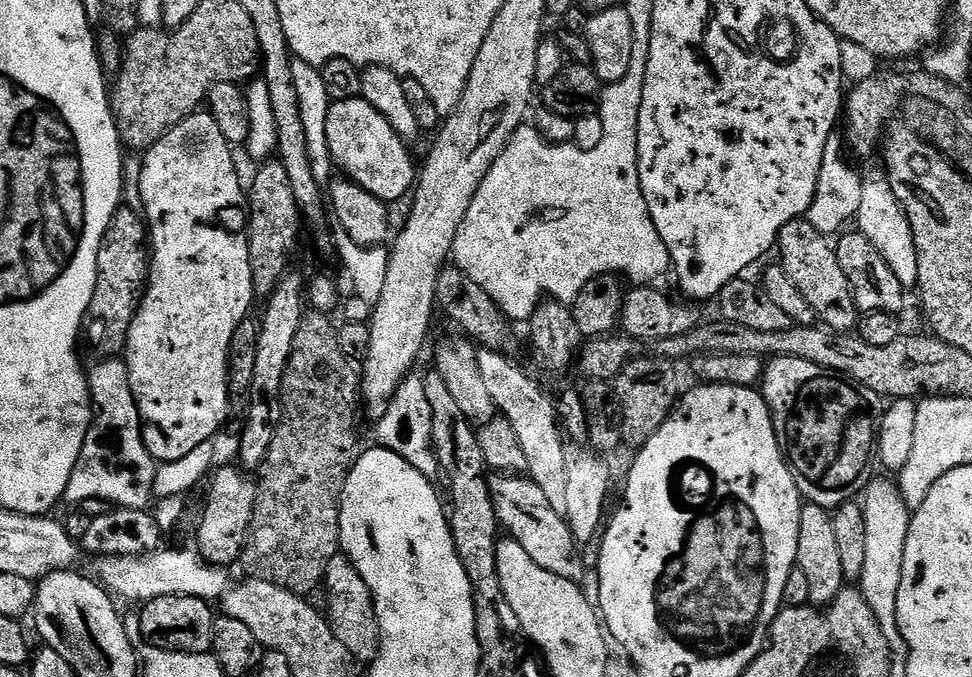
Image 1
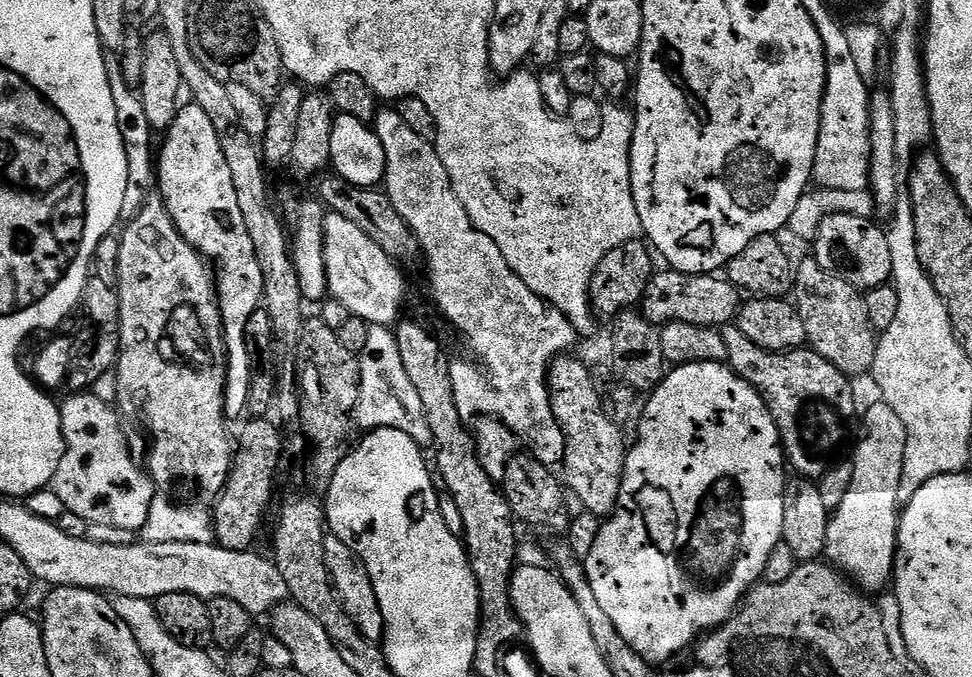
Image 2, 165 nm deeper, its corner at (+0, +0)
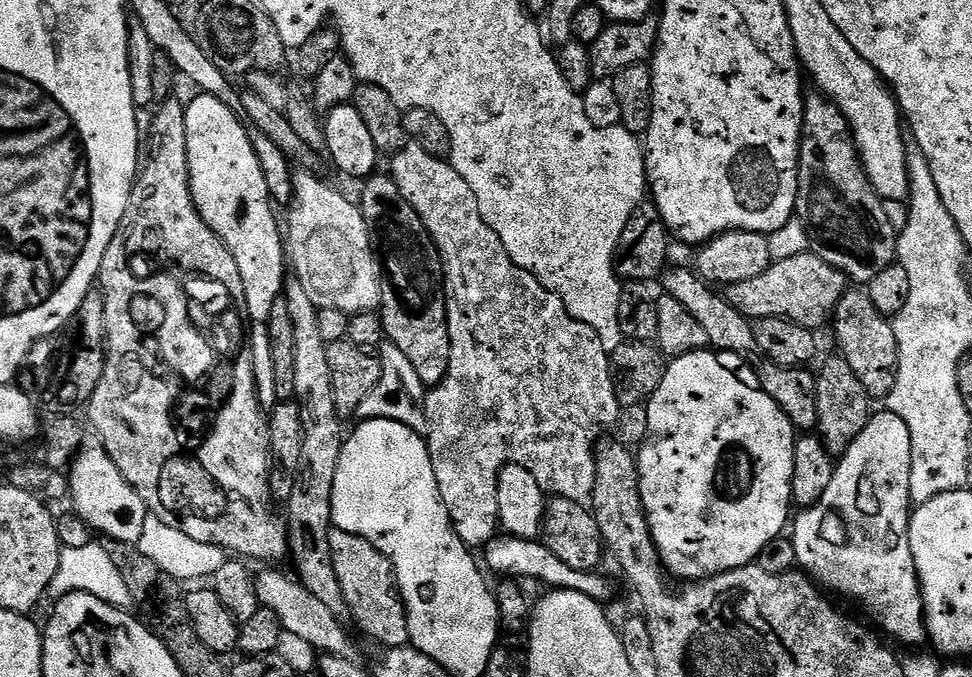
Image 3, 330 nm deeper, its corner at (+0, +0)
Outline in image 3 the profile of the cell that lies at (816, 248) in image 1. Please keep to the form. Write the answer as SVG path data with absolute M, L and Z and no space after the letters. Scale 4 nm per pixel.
M848 290L838 302L830 328L836 331L839 355L850 362L850 370L858 374L858 382L866 386L868 395L873 398L887 398L890 390L894 390L898 366L898 342L893 321L874 310L874 302L870 302L867 291Z

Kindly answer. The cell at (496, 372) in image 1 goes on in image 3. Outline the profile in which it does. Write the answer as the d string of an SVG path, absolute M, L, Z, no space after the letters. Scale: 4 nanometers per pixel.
M300 170L293 179L293 194L288 212L286 228L286 256L294 278L302 282L306 294L310 294L310 302L318 309L342 310L349 314L370 312L380 306L380 265L366 230L366 222L362 218L359 207L352 204L336 188L330 188L318 180L311 171Z

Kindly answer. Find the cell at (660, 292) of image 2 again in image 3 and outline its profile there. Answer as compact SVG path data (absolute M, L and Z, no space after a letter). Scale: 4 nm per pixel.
M809 250L790 258L773 260L769 268L758 274L758 278L746 278L746 282L727 285L726 295L732 305L753 322L762 318L782 318L804 328L819 330L833 319L845 291L844 275Z

